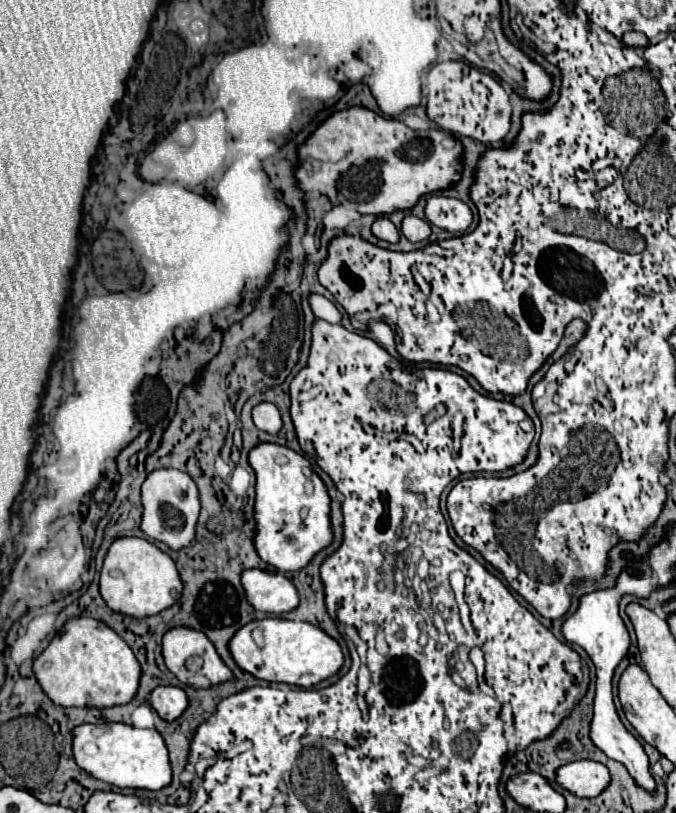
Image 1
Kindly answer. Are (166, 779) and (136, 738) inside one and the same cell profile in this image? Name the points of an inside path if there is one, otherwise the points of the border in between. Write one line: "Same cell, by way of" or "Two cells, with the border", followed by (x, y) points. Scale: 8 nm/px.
Same cell, by way of (150, 755)

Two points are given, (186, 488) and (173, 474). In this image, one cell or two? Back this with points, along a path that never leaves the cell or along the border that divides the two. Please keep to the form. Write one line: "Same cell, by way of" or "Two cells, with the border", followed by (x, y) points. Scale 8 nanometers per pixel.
Same cell, by way of (180, 481)

